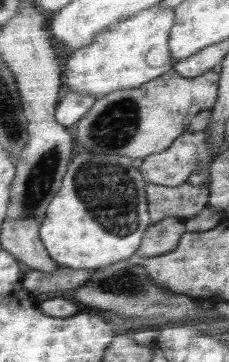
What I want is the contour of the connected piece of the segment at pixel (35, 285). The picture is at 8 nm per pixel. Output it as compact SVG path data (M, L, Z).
M59 266L53 272L32 270L25 283L27 290L32 294L49 293L55 291L71 291L77 287L83 287L93 277L93 269L73 269Z

